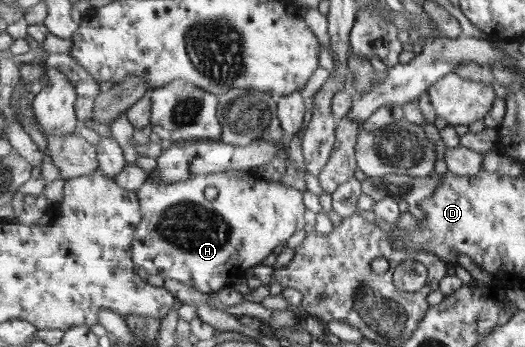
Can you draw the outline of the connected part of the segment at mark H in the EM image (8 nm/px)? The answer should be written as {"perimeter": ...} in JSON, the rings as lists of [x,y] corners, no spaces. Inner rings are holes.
{"perimeter":[[[157,166],[148,178],[144,181],[143,189],[137,193],[139,198],[139,205],[142,215],[141,223],[138,229],[135,231],[134,241],[132,243],[132,255],[136,265],[141,266],[149,275],[159,275],[163,279],[175,279],[190,287],[195,288],[202,293],[214,293],[214,291],[221,290],[228,285],[231,285],[236,279],[242,278],[251,267],[262,263],[270,253],[277,253],[282,245],[286,245],[288,239],[292,235],[296,235],[296,231],[304,229],[306,225],[306,219],[304,219],[304,199],[302,199],[302,191],[295,189],[294,187],[287,187],[281,185],[280,182],[272,182],[268,180],[262,180],[256,178],[249,172],[244,177],[236,177],[229,175],[228,171],[222,171],[222,173],[212,173],[212,175],[197,175],[191,177],[186,181],[176,181],[176,183],[164,183],[162,177],[160,177],[160,169]],[[213,187],[218,190],[217,197],[210,201],[206,197],[206,189]]]}

